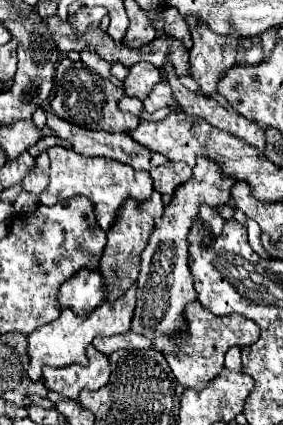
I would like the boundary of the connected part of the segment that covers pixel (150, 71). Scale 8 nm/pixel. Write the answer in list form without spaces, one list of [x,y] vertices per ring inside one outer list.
[[[142,61],[142,63],[130,67],[128,77],[124,79],[124,91],[126,91],[126,95],[138,97],[140,101],[144,101],[150,95],[152,87],[160,81],[164,81],[164,75],[160,73],[160,69]]]

